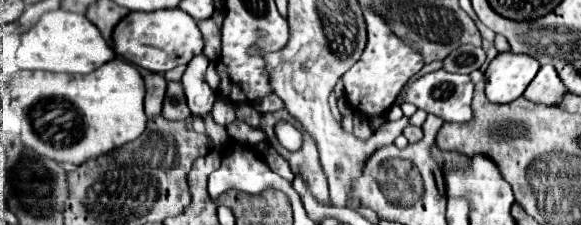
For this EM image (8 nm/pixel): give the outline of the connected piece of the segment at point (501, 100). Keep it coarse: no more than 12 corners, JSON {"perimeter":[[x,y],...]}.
{"perimeter":[[503,52],[487,68],[487,100],[517,100],[541,64]]}

